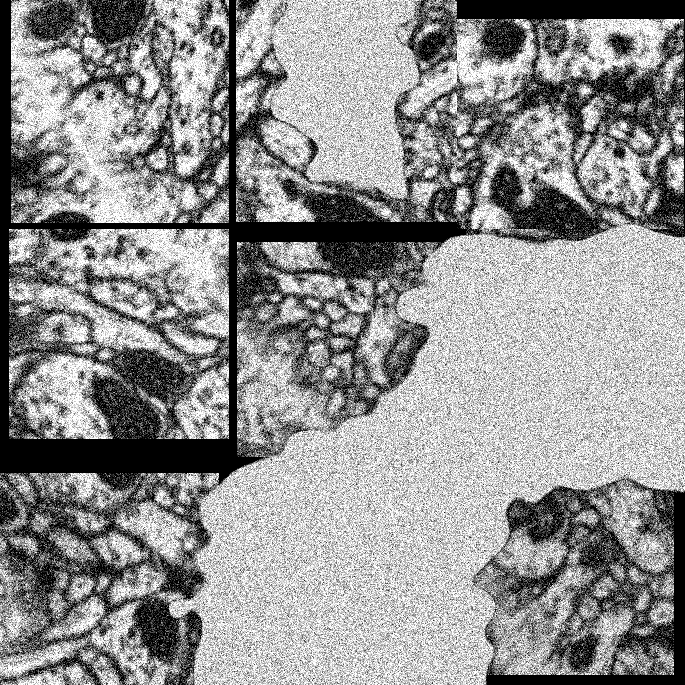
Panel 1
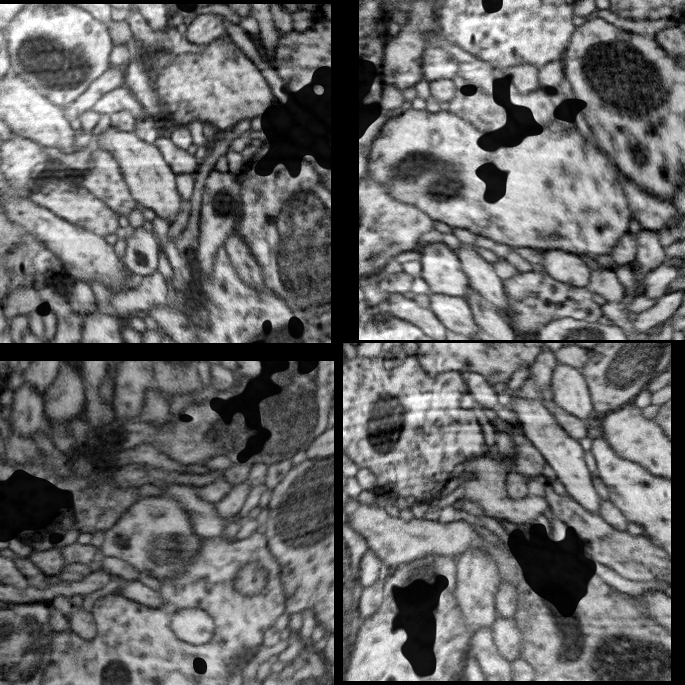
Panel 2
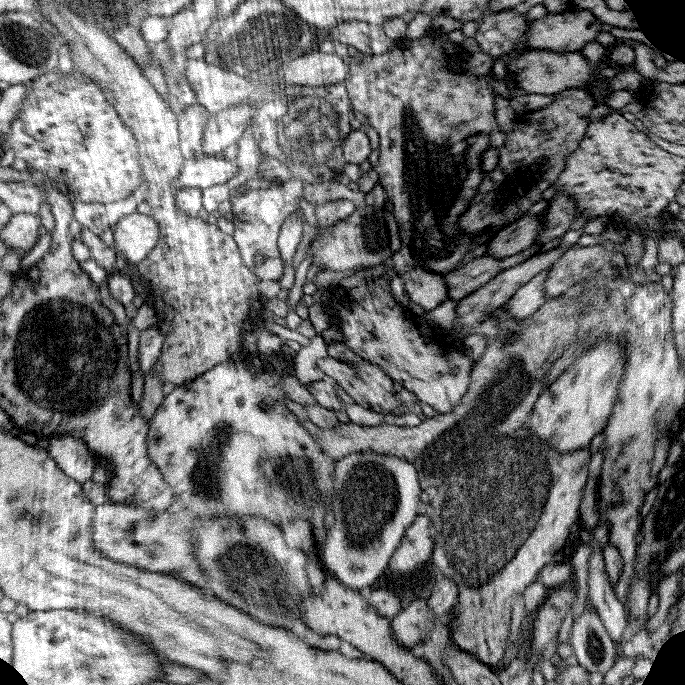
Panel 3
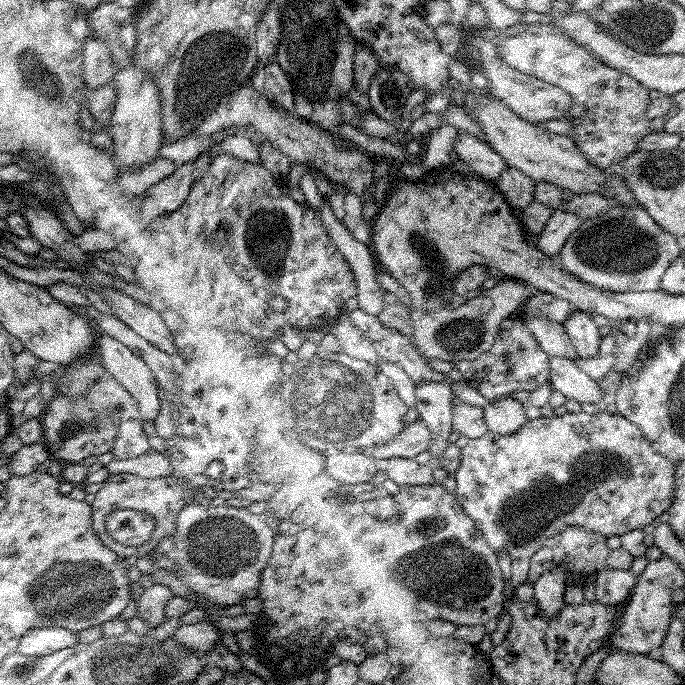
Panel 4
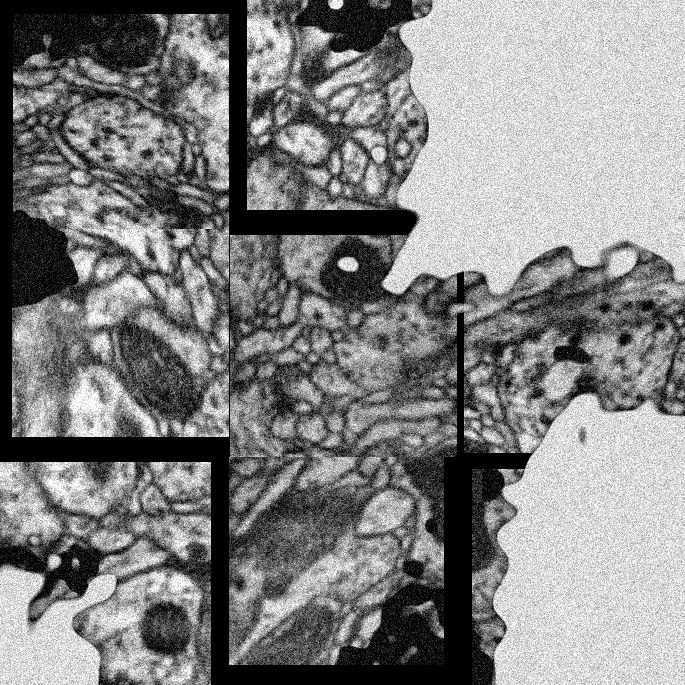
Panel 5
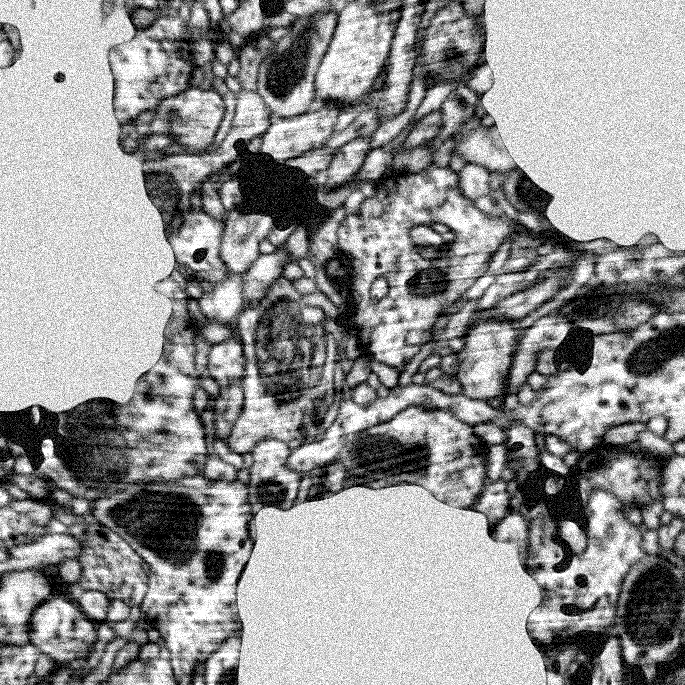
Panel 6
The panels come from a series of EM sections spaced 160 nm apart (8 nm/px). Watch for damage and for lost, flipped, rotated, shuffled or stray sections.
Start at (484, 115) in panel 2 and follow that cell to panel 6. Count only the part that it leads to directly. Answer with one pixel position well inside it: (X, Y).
(112, 566)

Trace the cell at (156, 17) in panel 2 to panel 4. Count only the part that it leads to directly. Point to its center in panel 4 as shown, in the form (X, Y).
(553, 339)

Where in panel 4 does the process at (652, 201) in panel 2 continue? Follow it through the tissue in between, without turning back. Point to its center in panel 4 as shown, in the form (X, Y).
(404, 472)

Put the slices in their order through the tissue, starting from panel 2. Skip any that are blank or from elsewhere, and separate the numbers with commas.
2, 4, 6, 1, 5, 3

